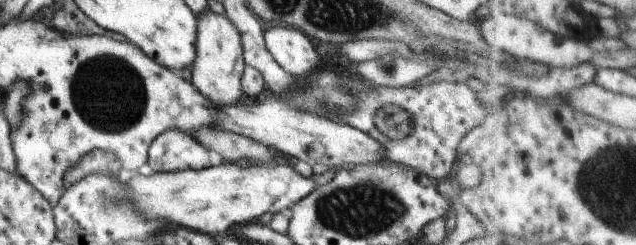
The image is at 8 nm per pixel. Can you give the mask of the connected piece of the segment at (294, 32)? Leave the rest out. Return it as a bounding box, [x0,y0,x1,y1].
[263,25,320,76]

